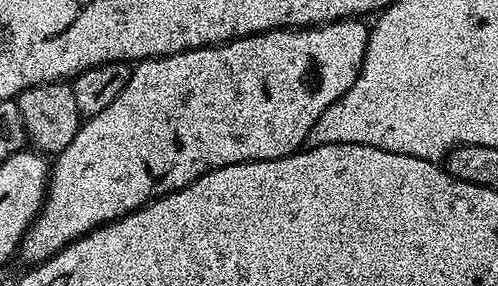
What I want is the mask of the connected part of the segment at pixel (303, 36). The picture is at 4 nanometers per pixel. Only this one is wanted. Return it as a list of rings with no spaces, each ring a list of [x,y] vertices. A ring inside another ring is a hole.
[[[352,18],[334,20],[332,24],[321,24],[309,28],[274,28],[252,36],[236,36],[225,44],[212,44],[209,48],[194,48],[177,54],[155,56],[151,60],[138,61],[132,67],[131,77],[125,90],[121,90],[121,94],[117,94],[117,99],[108,108],[101,110],[101,114],[86,117],[79,125],[77,138],[73,138],[73,142],[69,142],[69,146],[65,146],[65,150],[54,157],[49,168],[49,183],[43,206],[35,221],[27,228],[27,233],[23,235],[23,243],[19,245],[18,255],[24,256],[28,260],[26,262],[28,265],[42,264],[50,256],[57,255],[66,244],[72,244],[74,240],[81,239],[86,232],[92,232],[94,228],[99,228],[102,224],[120,220],[121,217],[143,208],[152,200],[158,200],[161,196],[181,190],[207,172],[230,164],[244,164],[250,160],[285,158],[289,154],[300,151],[307,144],[307,135],[309,130],[313,130],[317,118],[321,118],[321,114],[325,114],[325,110],[329,110],[329,106],[333,106],[333,102],[337,102],[337,98],[341,98],[341,94],[345,94],[349,86],[357,82],[357,74],[365,58],[369,31],[368,25],[366,23],[363,25],[363,23],[362,19]]]

